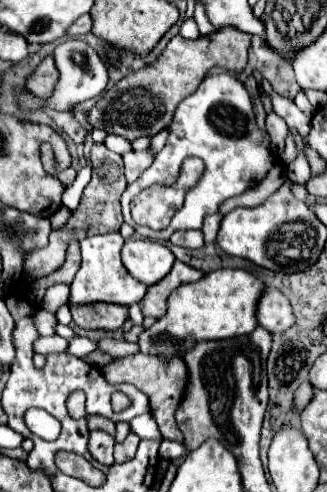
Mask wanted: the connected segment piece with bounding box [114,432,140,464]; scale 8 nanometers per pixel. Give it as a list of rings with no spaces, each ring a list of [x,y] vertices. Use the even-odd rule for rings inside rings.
[[[130,432],[130,434],[128,434],[128,438],[126,438],[124,442],[116,444],[116,446],[114,446],[114,458],[116,458],[116,462],[118,462],[118,464],[122,464],[122,462],[126,462],[126,460],[134,458],[136,448],[138,448],[138,442],[140,442],[140,438],[138,438],[138,436],[134,436],[134,434]]]

